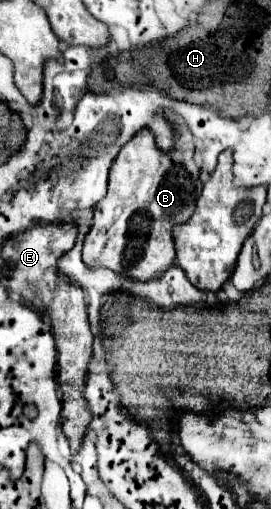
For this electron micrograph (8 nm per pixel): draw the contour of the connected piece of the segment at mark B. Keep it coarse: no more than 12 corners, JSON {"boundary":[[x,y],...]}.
{"boundary":[[176,112],[172,150],[142,128],[94,206],[86,266],[150,280],[202,182]]}

